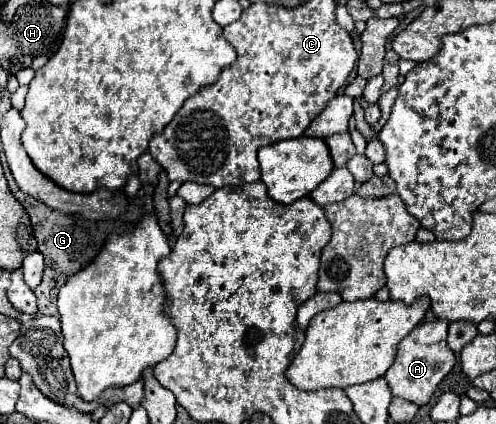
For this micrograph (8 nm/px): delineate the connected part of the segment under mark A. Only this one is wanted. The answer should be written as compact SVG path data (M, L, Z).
M443 319L421 323L417 327L417 331L411 331L409 337L405 337L399 343L399 351L397 351L395 363L385 373L389 389L391 389L391 393L395 397L409 399L411 403L415 403L419 407L425 405L433 397L437 385L449 375L449 371L453 369L453 365L457 361L455 353L445 343L447 327L449 327L449 323L443 321Z

